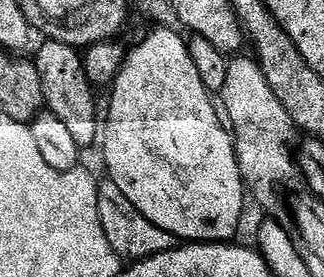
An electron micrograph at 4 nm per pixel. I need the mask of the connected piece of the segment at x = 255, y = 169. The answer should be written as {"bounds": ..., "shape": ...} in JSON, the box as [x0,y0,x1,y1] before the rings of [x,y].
{"bounds":[220,55,300,209],"shape":[[[250,55],[242,56],[235,56],[230,61],[228,79],[220,94],[221,108],[224,113],[226,108],[225,116],[234,138],[234,153],[238,157],[238,166],[249,196],[253,200],[255,197],[264,208],[274,209],[278,205],[278,193],[274,189],[300,177],[296,153],[292,148],[296,126],[288,111],[284,111],[280,99],[276,99],[272,87],[268,87],[257,60]]]}

